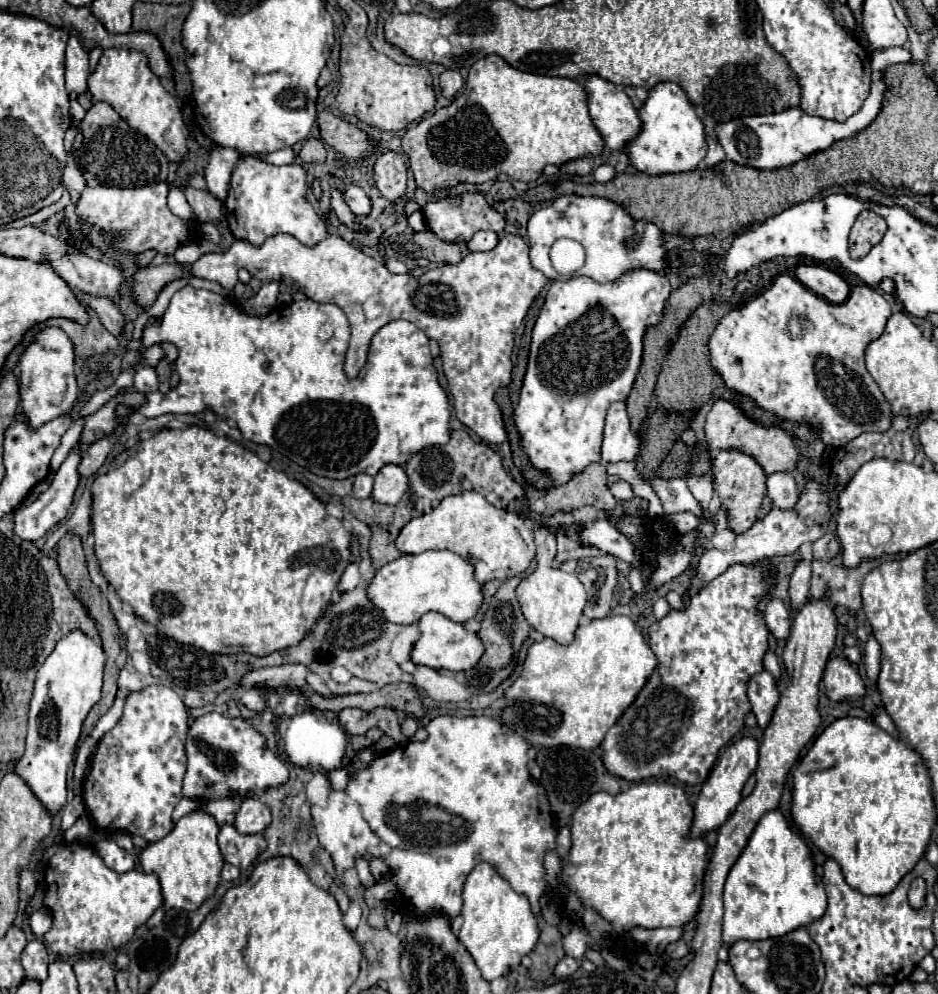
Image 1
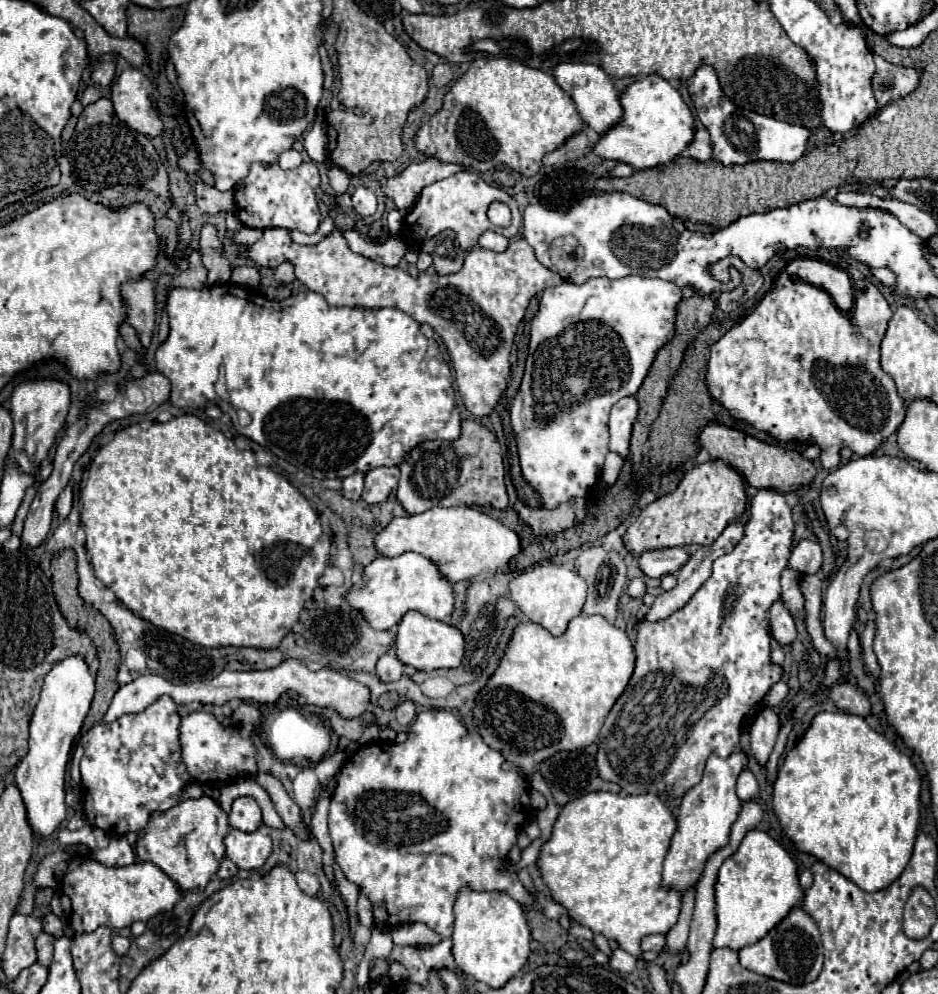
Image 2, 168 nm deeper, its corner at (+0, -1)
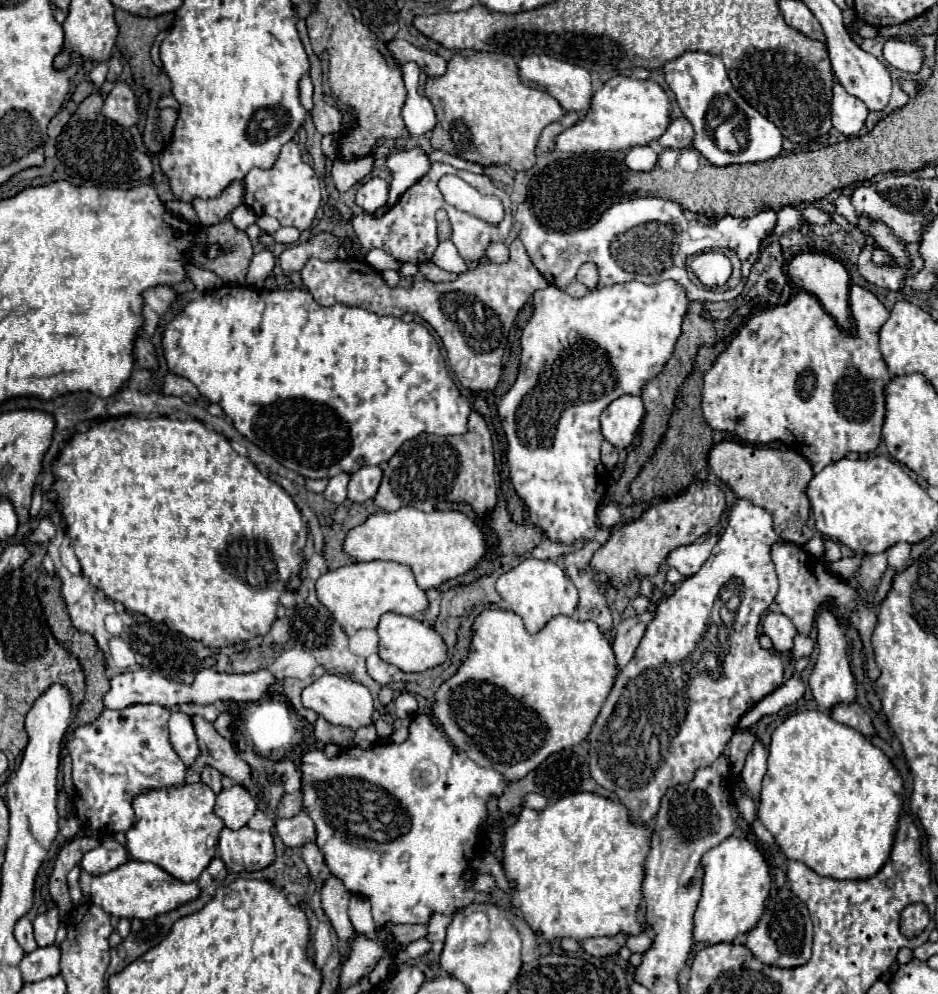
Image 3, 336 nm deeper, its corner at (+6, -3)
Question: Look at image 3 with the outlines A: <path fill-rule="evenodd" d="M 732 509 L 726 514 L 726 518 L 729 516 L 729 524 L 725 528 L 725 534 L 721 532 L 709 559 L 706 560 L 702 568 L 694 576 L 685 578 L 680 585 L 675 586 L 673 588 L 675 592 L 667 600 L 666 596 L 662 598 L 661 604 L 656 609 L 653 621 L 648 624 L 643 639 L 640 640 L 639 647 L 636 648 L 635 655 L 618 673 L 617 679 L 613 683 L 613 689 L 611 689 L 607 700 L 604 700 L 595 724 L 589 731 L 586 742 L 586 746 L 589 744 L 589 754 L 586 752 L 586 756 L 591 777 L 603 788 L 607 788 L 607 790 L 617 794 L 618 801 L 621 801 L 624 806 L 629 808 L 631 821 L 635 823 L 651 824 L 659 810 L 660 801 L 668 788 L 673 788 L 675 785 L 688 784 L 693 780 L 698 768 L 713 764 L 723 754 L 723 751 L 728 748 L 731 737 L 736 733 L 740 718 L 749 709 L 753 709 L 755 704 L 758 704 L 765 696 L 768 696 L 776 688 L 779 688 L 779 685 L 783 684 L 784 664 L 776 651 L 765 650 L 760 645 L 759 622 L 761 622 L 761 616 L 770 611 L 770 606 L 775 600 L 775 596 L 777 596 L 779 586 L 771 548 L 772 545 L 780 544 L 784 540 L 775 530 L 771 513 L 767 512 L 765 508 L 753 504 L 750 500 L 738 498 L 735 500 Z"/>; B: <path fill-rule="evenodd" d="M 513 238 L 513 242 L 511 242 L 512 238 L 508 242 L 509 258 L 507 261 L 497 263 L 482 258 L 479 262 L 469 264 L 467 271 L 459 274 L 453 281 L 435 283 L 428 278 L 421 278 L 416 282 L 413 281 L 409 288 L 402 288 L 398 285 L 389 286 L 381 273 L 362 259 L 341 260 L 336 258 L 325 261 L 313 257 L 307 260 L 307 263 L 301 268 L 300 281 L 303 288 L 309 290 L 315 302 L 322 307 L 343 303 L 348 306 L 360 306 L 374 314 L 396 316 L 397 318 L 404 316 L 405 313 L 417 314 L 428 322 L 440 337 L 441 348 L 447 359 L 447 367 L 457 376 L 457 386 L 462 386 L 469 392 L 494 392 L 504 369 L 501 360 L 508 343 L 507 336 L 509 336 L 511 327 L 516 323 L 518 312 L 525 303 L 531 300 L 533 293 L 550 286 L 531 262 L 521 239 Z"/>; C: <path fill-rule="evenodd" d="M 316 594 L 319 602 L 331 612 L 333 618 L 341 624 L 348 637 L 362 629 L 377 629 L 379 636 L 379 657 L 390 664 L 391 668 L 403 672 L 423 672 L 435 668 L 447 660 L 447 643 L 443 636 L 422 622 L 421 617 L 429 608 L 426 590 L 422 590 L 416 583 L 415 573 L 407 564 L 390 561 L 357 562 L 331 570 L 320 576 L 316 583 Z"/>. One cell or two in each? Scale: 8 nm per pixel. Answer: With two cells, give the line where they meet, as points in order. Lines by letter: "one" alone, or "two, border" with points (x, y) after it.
A: one
B: one
C: two, border (420, 618), (387, 611), (379, 619), (376, 625), (377, 628)

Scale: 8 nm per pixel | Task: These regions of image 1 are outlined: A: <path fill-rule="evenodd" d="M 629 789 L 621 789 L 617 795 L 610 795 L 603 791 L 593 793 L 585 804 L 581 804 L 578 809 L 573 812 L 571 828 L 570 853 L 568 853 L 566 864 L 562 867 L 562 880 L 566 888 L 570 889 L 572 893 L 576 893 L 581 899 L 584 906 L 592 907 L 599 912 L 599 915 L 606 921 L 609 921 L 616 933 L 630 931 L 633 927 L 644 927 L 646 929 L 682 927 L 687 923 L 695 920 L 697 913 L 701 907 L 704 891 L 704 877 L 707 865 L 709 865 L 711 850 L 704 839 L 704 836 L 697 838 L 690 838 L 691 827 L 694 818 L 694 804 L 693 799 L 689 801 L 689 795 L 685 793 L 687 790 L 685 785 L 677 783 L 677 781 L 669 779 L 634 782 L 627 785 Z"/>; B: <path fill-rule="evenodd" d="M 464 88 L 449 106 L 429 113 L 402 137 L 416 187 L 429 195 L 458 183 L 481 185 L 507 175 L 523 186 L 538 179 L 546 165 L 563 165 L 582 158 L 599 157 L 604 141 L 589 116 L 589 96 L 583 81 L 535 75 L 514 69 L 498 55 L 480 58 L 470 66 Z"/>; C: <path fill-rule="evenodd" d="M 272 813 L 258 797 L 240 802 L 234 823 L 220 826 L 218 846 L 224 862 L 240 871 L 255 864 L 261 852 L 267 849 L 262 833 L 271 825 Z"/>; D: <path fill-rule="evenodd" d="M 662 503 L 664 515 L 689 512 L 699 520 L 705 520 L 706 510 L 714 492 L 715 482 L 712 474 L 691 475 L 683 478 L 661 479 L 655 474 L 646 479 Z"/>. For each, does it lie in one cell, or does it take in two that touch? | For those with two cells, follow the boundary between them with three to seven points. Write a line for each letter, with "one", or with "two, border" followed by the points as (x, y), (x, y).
A: one
B: one
C: two, border (233, 824), (241, 833), (261, 834)
D: two, border (684, 479), (686, 487), (692, 496), (706, 509)

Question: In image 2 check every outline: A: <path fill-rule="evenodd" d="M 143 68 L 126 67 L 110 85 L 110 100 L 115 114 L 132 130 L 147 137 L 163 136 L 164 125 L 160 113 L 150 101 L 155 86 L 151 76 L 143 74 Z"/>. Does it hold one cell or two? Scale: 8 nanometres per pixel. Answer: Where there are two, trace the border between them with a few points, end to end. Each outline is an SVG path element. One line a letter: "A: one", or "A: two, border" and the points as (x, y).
A: one

